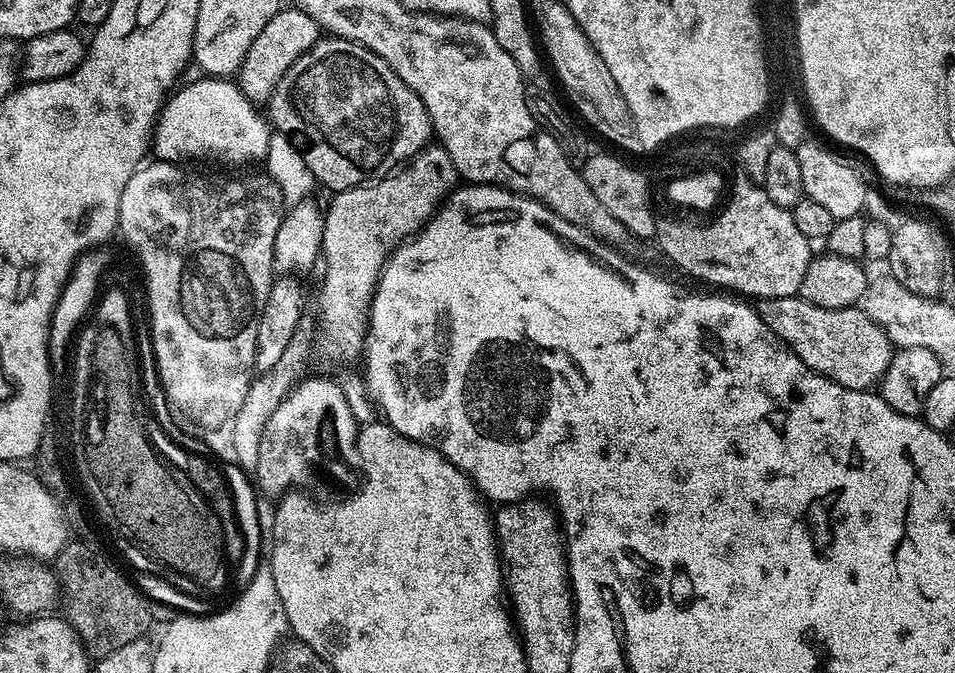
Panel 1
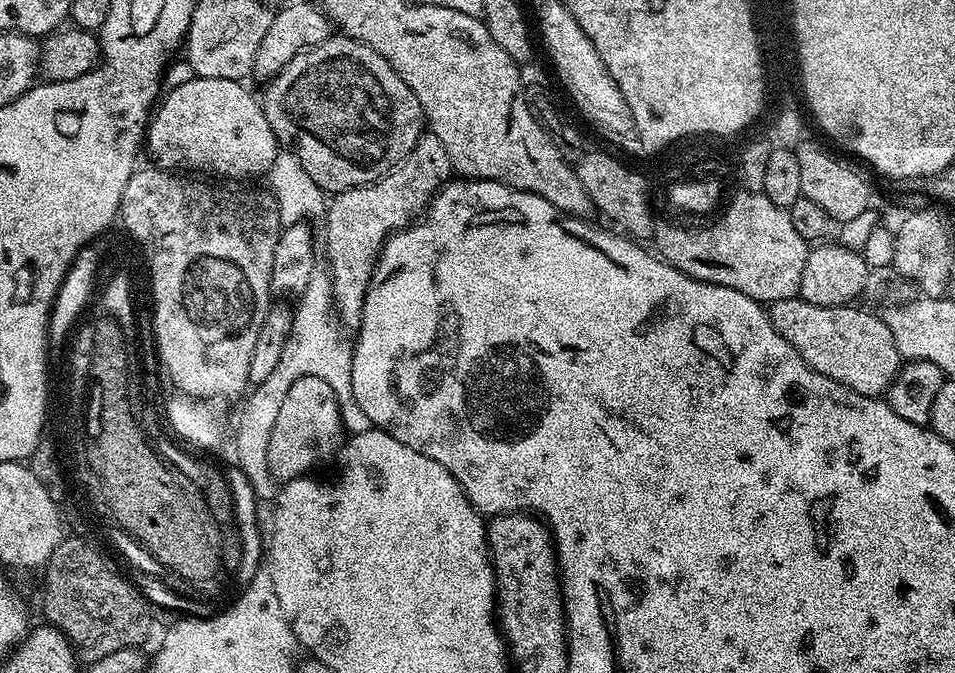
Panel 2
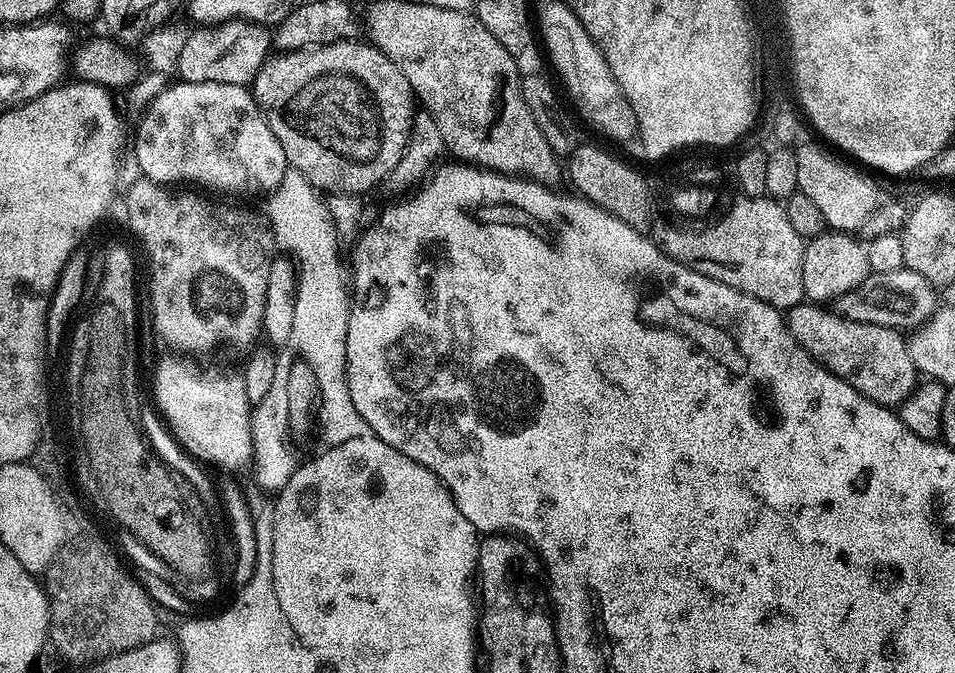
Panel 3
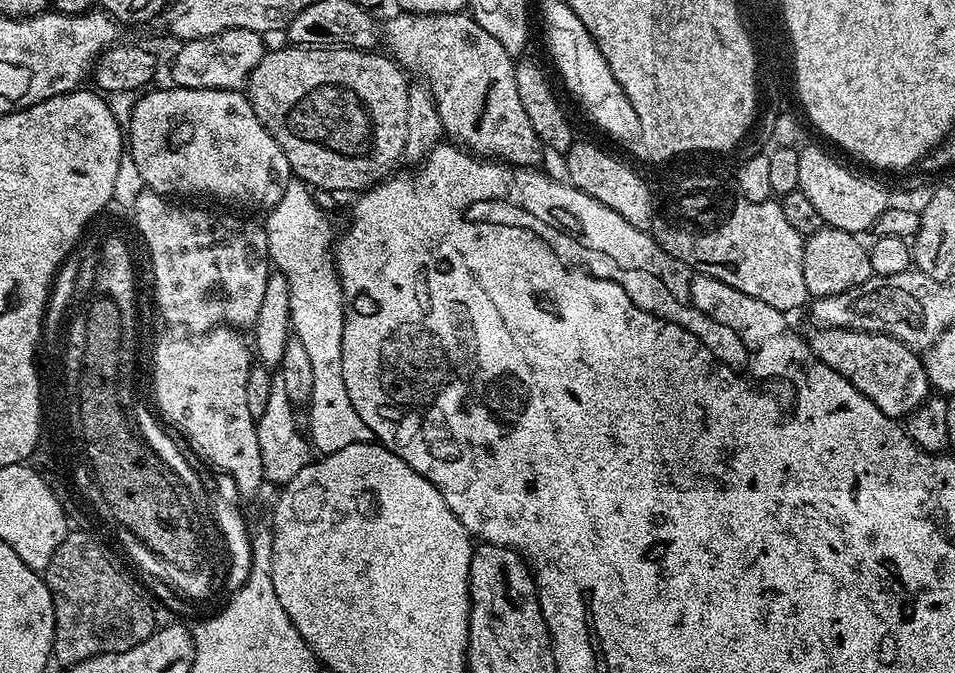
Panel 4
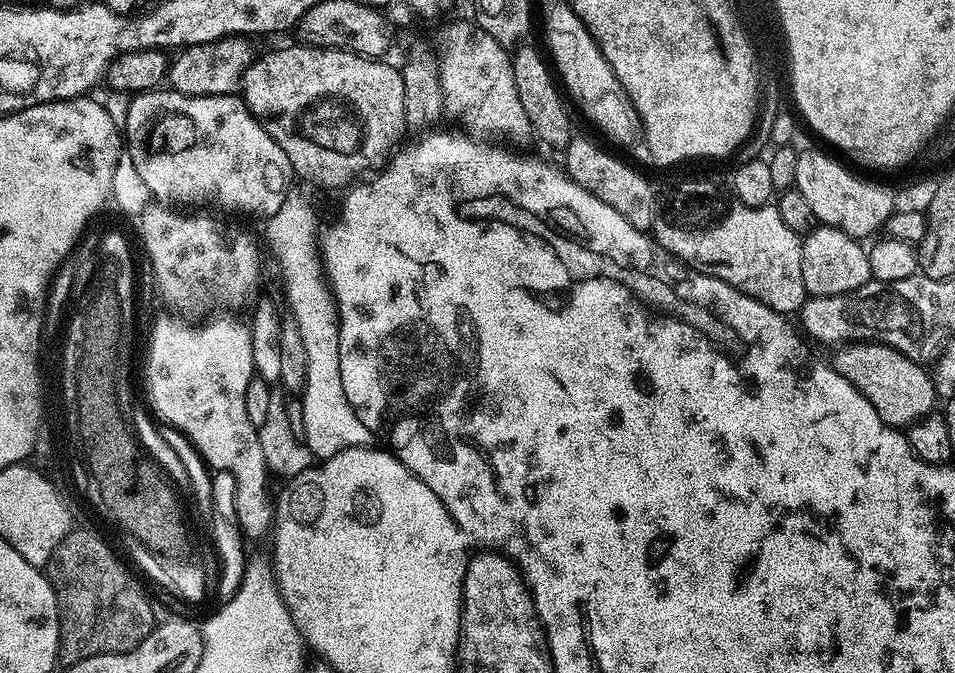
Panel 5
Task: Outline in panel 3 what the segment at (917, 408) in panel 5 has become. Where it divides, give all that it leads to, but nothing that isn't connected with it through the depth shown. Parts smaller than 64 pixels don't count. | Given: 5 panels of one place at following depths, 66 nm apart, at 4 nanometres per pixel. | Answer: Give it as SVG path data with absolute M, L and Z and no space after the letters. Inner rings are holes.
M815 302L787 309L786 326L792 337L811 354L813 360L823 368L829 368L866 398L881 406L898 406L918 383L907 339L897 329L851 320L835 310L828 310Z

